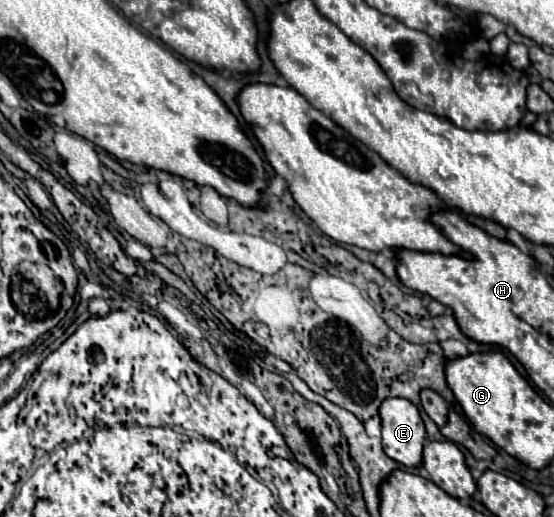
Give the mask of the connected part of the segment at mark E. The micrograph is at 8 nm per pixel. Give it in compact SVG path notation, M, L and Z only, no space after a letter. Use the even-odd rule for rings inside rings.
M388 398L380 406L380 418L386 456L406 468L418 468L426 440L426 428L418 408L406 398Z

